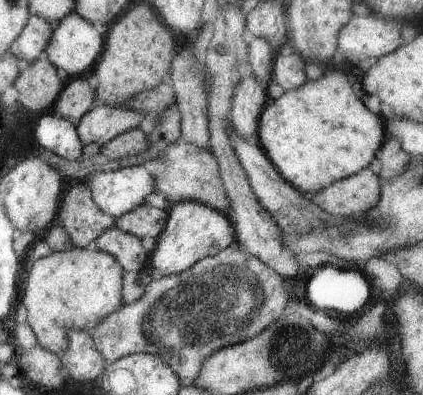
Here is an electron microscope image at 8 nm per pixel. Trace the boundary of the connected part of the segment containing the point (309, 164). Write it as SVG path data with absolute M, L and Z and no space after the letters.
M280 53L275 55L272 79L285 91L273 105L263 108L257 135L260 147L276 170L303 195L309 196L333 185L335 181L351 177L369 167L377 149L383 145L386 133L383 116L374 114L365 107L362 99L351 89L352 85L345 73L327 71L321 79L308 80L305 73L306 63L307 61L297 53L287 56Z

